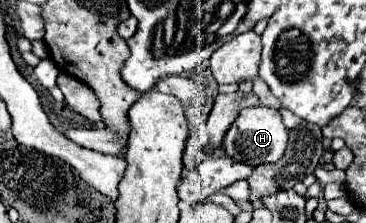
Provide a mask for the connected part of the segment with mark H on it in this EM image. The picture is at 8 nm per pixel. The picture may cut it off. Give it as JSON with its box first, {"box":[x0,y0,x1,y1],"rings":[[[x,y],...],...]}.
{"box":[223,107,289,167],"rings":[[[247,107],[239,113],[237,121],[231,125],[229,133],[225,135],[223,141],[223,149],[229,157],[233,157],[235,161],[241,161],[245,165],[257,167],[263,163],[275,163],[283,157],[285,147],[287,147],[287,139],[289,139],[289,131],[281,121],[281,115],[277,109],[271,107]]]}

